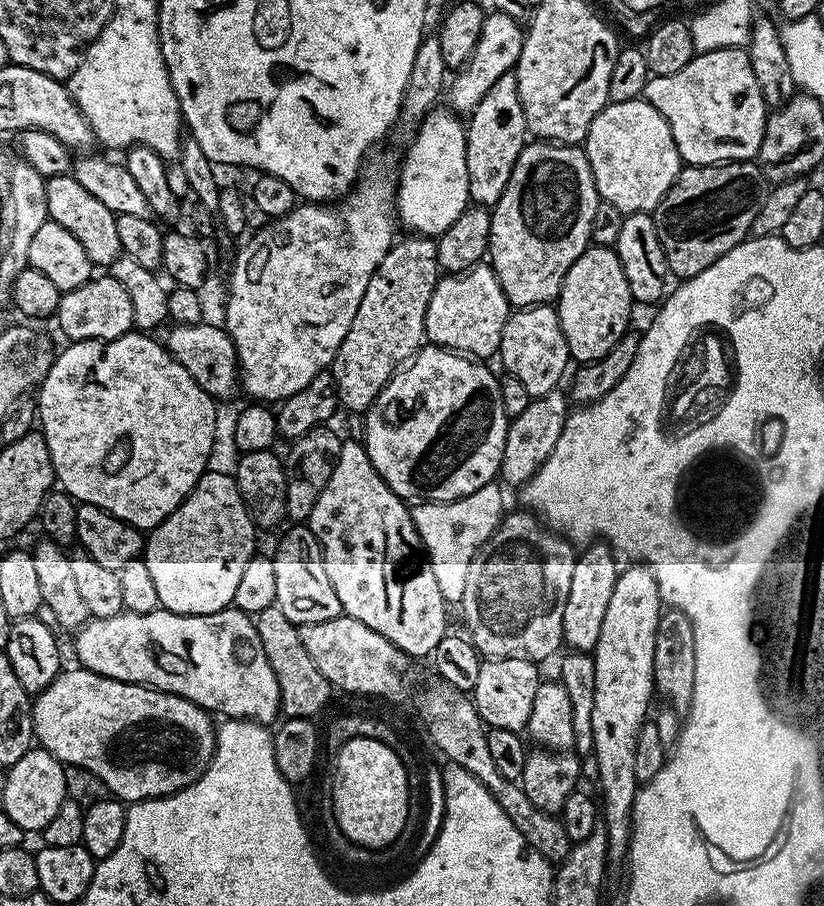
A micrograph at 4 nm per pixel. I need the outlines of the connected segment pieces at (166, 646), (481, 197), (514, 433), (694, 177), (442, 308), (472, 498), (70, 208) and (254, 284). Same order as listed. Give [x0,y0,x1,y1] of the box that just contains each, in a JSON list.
[[74,606,281,726],[466,71,528,206],[498,390,570,486],[654,160,770,278],[424,262,510,358],[411,482,505,605],[45,174,121,266],[223,152,400,402]]

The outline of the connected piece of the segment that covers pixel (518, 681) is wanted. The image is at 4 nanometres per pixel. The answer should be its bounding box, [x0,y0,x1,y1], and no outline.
[474,658,542,733]

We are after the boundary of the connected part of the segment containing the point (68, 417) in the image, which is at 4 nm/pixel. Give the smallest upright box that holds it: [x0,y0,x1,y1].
[38,330,218,530]

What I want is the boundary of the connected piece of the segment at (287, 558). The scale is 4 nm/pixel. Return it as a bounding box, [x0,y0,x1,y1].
[272,524,343,625]

